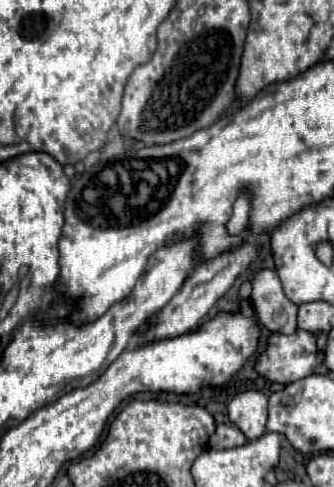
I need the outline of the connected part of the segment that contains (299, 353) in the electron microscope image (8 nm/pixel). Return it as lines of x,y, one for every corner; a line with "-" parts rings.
306,330
294,334
272,332
264,352
256,360
256,372
270,382
288,384
306,378
318,366
316,336

